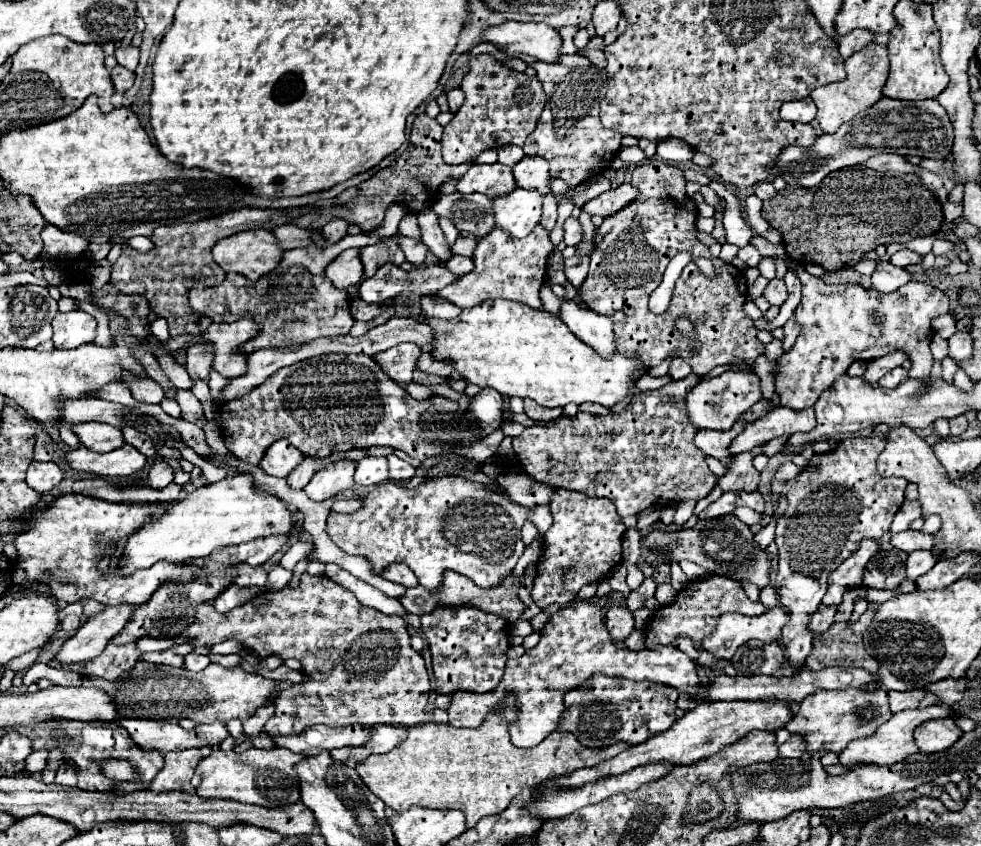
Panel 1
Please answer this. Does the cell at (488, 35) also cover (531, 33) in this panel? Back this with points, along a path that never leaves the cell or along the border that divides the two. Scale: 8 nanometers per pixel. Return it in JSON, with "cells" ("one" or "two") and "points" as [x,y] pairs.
{"cells":"one","points":[[510,36]]}

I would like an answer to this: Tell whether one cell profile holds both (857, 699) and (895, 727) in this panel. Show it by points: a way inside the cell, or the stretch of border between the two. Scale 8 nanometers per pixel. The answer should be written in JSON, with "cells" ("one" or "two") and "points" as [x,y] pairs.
{"cells":"two","points":[[839,755],[849,746],[850,742],[867,738],[874,734],[878,726],[887,722],[893,713]]}

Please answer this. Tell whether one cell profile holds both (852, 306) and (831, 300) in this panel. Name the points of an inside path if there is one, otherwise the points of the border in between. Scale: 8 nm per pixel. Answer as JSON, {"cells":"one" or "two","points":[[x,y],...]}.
{"cells":"one","points":[[847,309]]}

